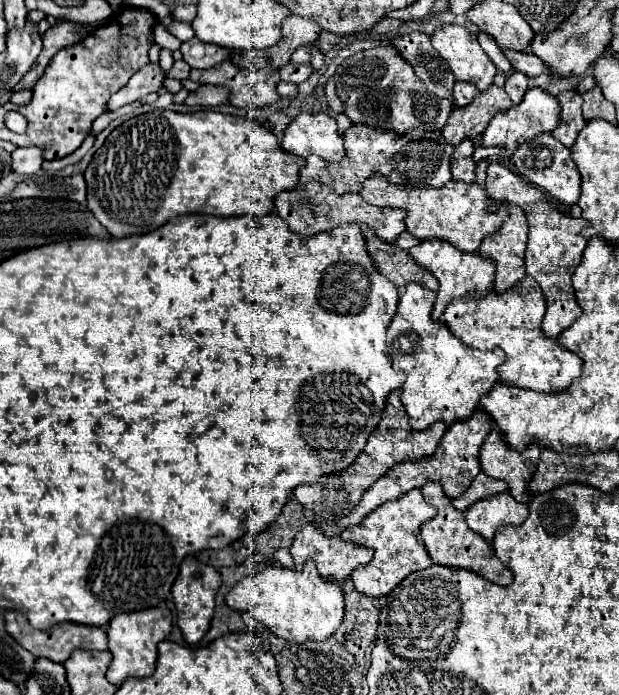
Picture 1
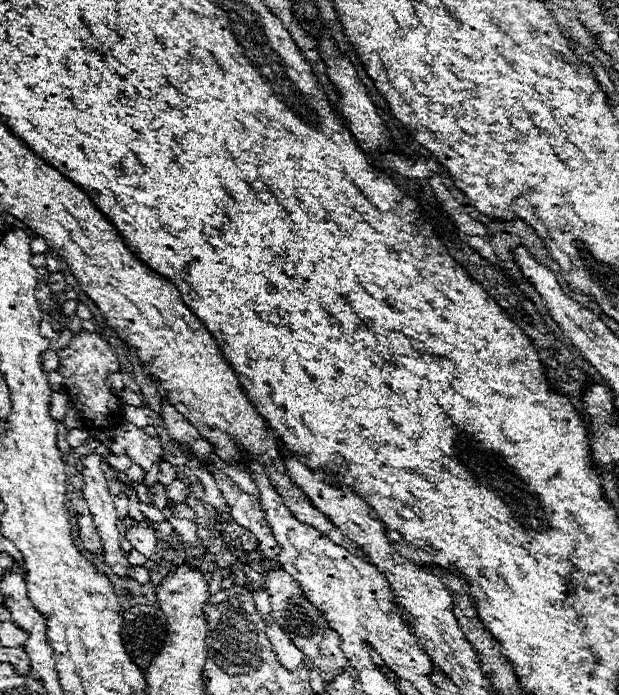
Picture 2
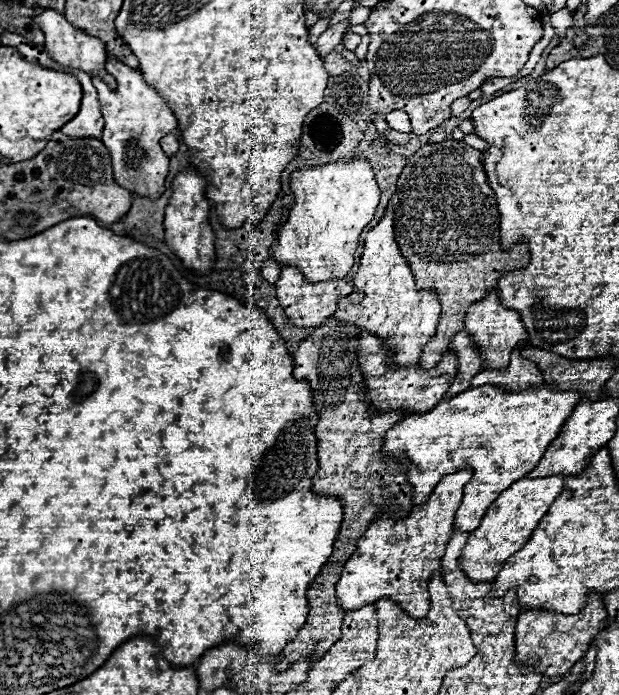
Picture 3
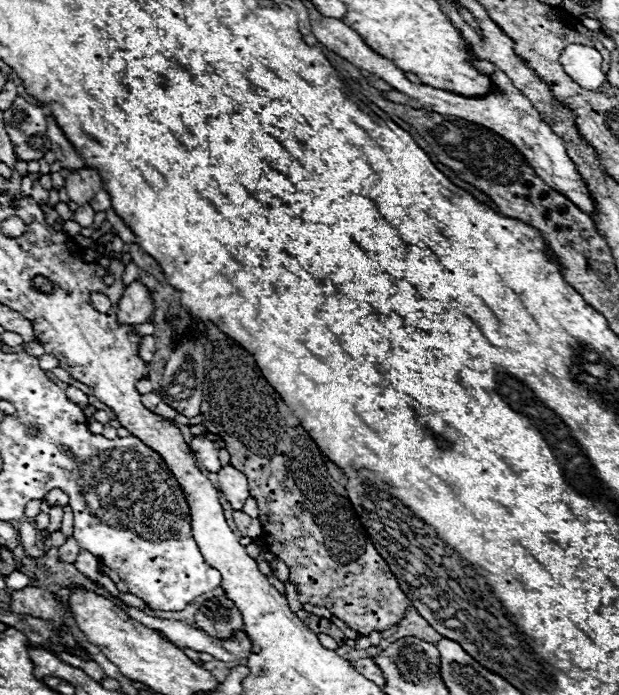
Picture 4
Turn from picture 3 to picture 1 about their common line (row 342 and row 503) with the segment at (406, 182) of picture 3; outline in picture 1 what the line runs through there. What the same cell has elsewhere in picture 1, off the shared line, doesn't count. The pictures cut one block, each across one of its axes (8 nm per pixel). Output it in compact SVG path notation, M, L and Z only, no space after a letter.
M428 482L428 484L424 484L424 488L420 488L420 492L424 494L424 500L438 510L438 514L430 522L422 524L422 528L420 528L420 538L422 538L430 558L434 560L434 564L466 568L498 586L510 586L514 580L512 572L496 558L492 546L468 528L468 524L464 522L464 514L460 510L452 508L450 498L446 498L442 486L438 482Z

